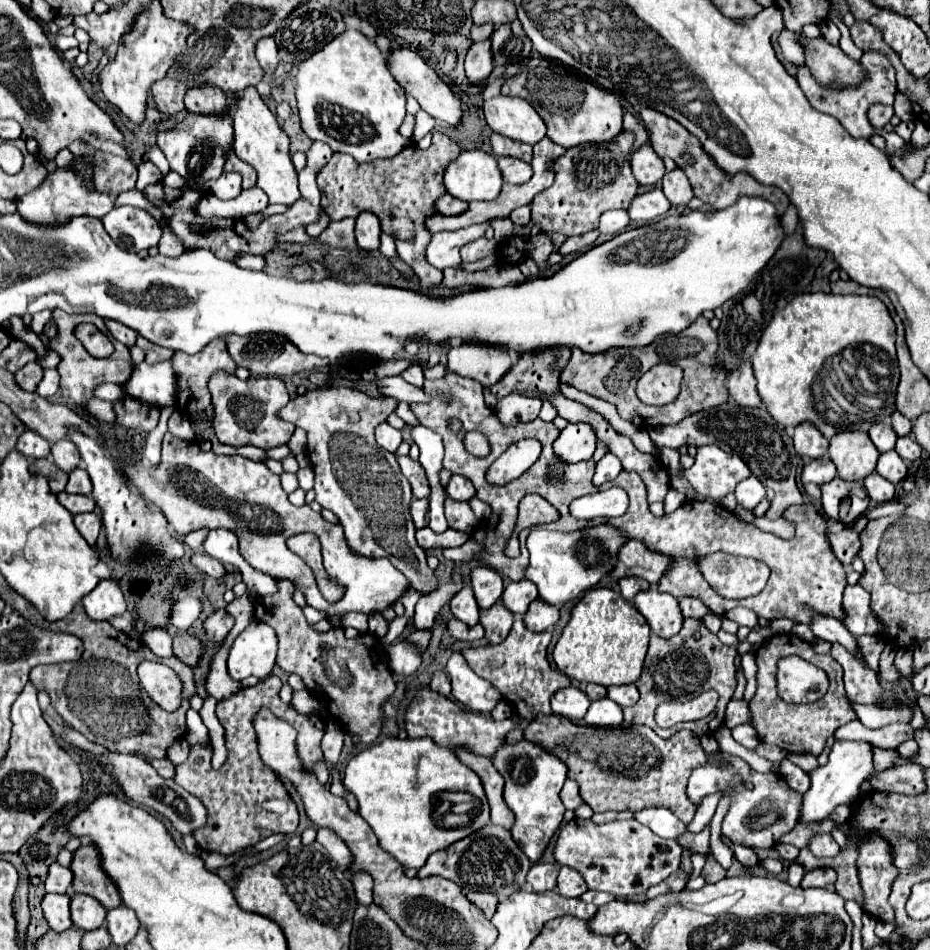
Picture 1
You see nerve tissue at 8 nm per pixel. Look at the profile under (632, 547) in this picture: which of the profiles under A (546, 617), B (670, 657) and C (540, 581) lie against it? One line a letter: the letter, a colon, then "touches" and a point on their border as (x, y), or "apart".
A: apart
B: apart
C: touches (618, 553)

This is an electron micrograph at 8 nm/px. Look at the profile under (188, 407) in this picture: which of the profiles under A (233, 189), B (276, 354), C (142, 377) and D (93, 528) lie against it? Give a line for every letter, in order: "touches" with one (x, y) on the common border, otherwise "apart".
A: apart
B: touches (229, 353)
C: touches (175, 383)
D: apart

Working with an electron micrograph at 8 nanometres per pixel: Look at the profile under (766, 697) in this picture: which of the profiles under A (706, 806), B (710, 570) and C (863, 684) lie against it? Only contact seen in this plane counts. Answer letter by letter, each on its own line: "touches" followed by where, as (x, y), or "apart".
A: apart
B: apart
C: touches (843, 676)

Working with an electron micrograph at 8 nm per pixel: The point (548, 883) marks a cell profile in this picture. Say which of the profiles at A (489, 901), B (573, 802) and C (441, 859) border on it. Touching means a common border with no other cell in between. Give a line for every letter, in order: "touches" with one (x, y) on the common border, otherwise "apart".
A: apart
B: apart
C: touches (527, 873)

